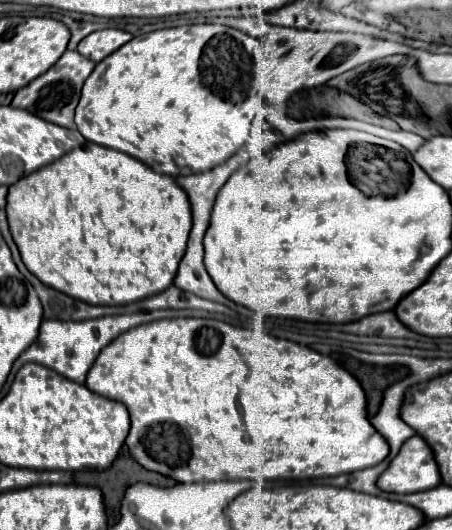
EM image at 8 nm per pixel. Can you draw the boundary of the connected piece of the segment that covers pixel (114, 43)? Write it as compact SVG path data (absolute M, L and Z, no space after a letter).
M109 28L109 30L99 30L99 32L93 32L89 36L85 36L79 46L77 46L77 52L83 54L85 58L93 60L93 62L101 62L105 56L109 56L111 52L119 50L123 44L127 44L133 36L125 30L115 30L115 28Z

